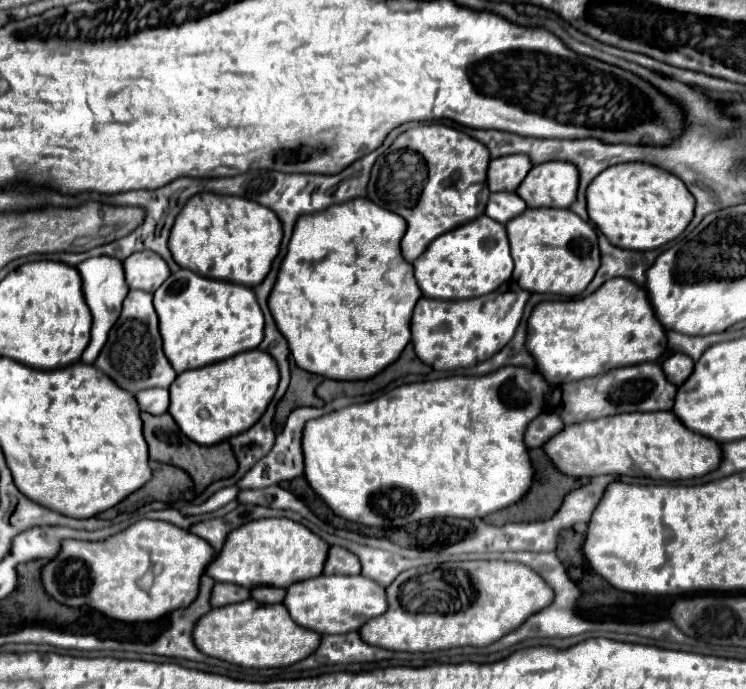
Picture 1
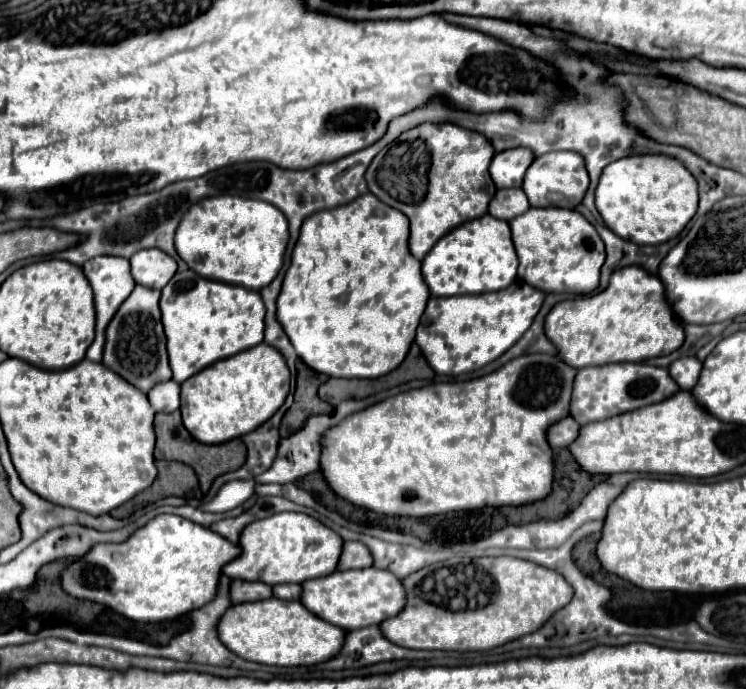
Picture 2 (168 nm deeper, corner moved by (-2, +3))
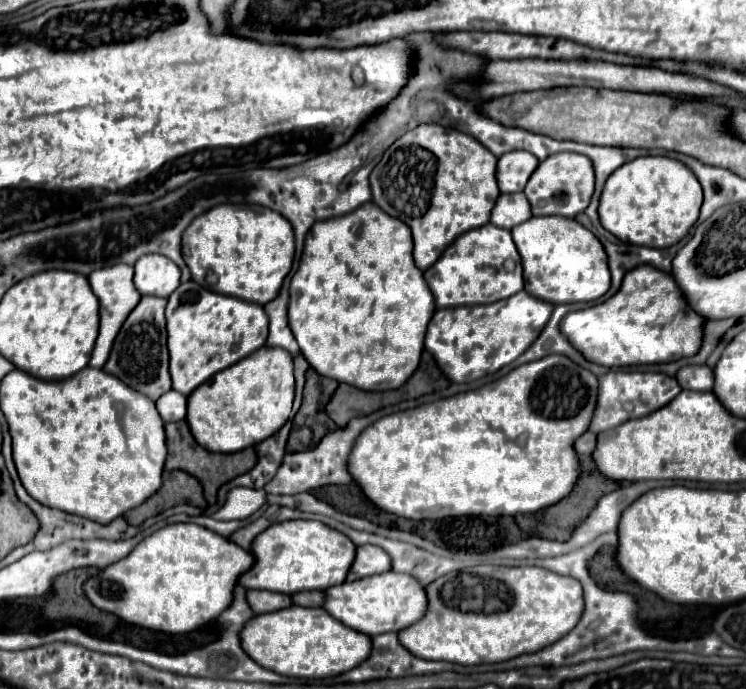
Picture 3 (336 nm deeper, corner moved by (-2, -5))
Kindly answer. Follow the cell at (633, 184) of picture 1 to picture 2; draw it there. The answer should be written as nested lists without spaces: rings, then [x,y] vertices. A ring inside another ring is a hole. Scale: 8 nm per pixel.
[[[630,155],[610,163],[596,187],[596,209],[606,227],[638,245],[658,245],[676,237],[698,209],[694,175],[670,155]]]

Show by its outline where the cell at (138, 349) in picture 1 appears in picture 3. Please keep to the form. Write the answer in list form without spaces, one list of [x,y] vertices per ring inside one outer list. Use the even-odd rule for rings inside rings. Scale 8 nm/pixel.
[[[142,297],[140,303],[126,317],[120,327],[110,357],[104,365],[104,371],[120,377],[130,387],[138,387],[138,393],[144,393],[148,399],[156,401],[160,395],[172,389],[168,373],[168,349],[166,349],[166,321],[164,321],[166,299],[160,297]],[[136,383],[136,385],[134,385]]]

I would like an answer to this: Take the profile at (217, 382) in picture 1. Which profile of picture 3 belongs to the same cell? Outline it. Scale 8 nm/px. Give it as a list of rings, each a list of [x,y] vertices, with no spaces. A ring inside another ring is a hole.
[[[260,347],[236,365],[212,375],[188,395],[186,421],[198,445],[212,453],[236,453],[274,435],[290,417],[294,365],[288,351]]]

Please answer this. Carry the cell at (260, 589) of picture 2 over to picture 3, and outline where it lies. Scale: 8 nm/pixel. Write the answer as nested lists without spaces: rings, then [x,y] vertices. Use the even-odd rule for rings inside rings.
[[[248,591],[246,597],[248,597],[248,605],[254,611],[254,615],[286,609],[292,605],[290,595],[274,593],[274,591]]]

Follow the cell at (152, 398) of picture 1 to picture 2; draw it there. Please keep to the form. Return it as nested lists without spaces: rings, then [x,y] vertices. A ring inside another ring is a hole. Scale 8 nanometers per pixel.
[[[164,381],[154,385],[148,393],[150,405],[160,413],[172,413],[180,407],[180,385],[176,381]]]

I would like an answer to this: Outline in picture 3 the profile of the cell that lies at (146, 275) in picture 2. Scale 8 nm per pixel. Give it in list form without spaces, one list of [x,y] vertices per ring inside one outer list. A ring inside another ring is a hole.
[[[144,255],[134,265],[134,285],[142,295],[168,297],[180,283],[180,269],[164,255]]]

